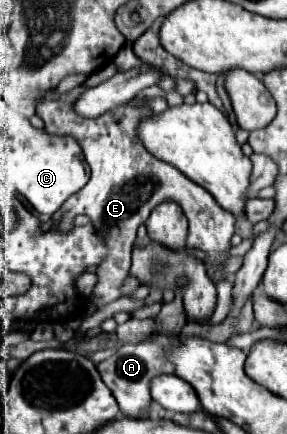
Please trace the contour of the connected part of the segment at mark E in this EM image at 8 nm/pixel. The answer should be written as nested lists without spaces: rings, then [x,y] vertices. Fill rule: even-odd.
[[[76,87],[64,95],[58,95],[54,91],[36,91],[34,95],[36,115],[46,123],[46,131],[54,135],[76,137],[92,169],[90,183],[86,183],[76,195],[72,195],[72,199],[68,199],[68,203],[64,203],[64,207],[60,207],[60,211],[56,211],[56,215],[52,217],[54,221],[58,221],[58,229],[66,231],[66,225],[72,225],[74,215],[86,213],[96,231],[100,231],[106,239],[108,255],[96,269],[98,285],[94,287],[94,293],[90,297],[92,303],[102,307],[120,297],[120,283],[124,281],[124,277],[128,277],[130,271],[130,253],[136,243],[136,229],[148,219],[150,211],[164,201],[178,203],[188,217],[188,247],[208,253],[208,265],[226,261],[230,237],[234,235],[234,215],[224,211],[206,189],[190,181],[176,167],[156,159],[150,151],[146,151],[140,139],[136,139],[136,123],[140,123],[144,115],[152,115],[152,109],[148,105],[136,107],[124,103],[96,119],[80,119],[80,115],[72,111],[72,103],[76,103],[80,91],[84,91],[84,87]]]

